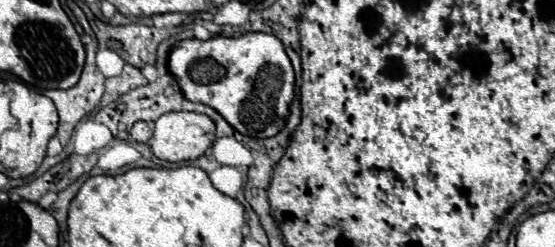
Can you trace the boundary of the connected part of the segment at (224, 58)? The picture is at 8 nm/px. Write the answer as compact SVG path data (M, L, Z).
M242 33L238 37L214 35L206 41L184 39L172 47L168 69L188 101L210 105L242 135L272 137L282 129L290 113L294 69L276 35Z

